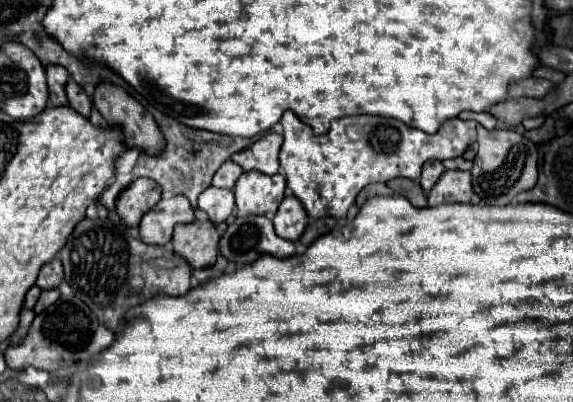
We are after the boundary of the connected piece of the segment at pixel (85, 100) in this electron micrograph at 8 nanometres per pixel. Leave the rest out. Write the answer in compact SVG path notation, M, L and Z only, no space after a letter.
M69 78L69 82L67 82L67 98L69 98L69 104L71 104L73 110L77 110L81 116L89 118L91 100L89 100L89 96L83 92L83 88L73 78Z

